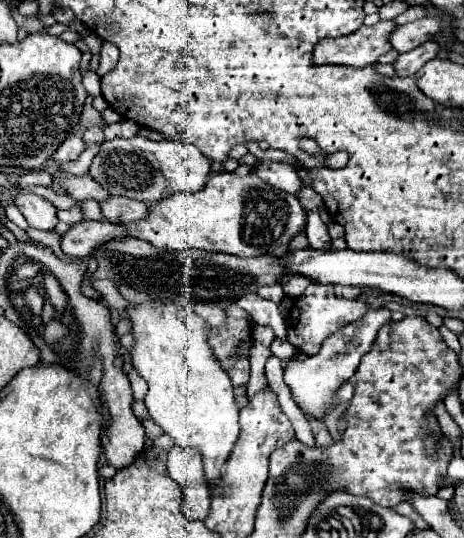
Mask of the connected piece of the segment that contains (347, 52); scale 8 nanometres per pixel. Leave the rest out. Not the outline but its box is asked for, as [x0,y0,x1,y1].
[314,20,394,66]

